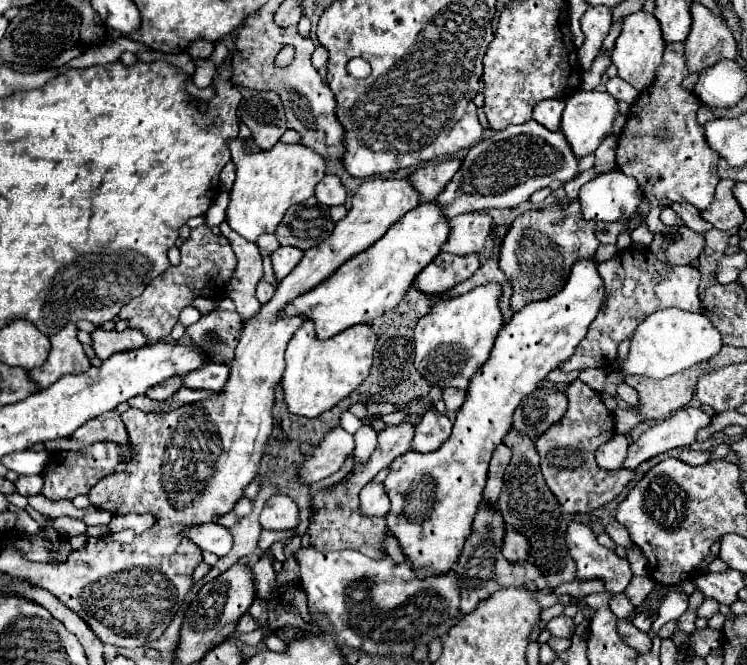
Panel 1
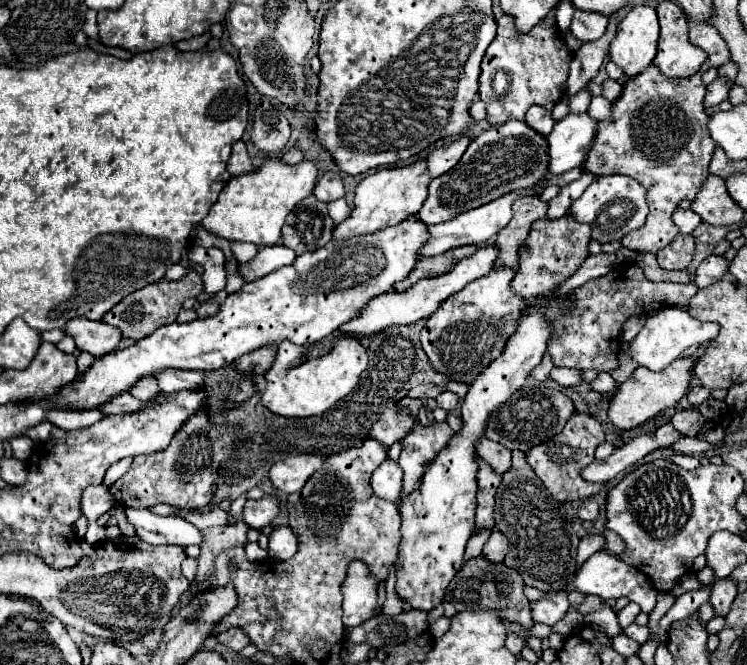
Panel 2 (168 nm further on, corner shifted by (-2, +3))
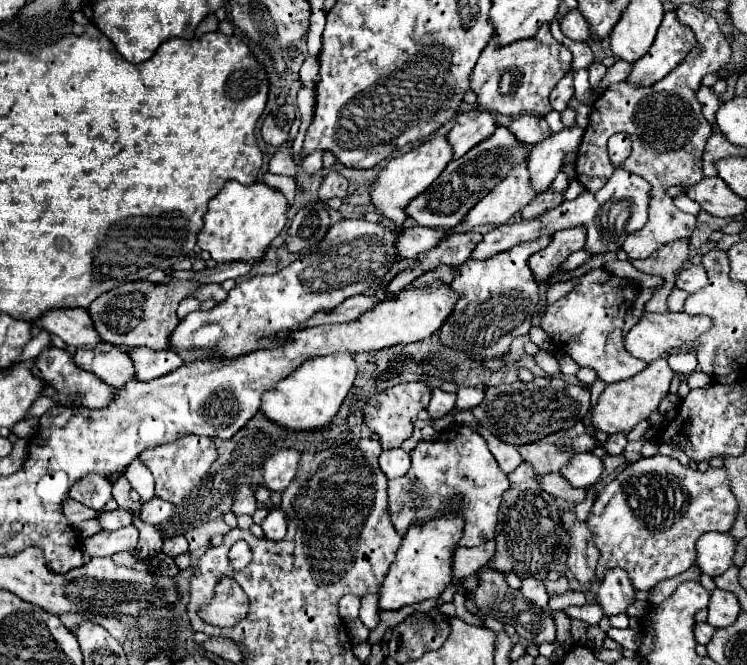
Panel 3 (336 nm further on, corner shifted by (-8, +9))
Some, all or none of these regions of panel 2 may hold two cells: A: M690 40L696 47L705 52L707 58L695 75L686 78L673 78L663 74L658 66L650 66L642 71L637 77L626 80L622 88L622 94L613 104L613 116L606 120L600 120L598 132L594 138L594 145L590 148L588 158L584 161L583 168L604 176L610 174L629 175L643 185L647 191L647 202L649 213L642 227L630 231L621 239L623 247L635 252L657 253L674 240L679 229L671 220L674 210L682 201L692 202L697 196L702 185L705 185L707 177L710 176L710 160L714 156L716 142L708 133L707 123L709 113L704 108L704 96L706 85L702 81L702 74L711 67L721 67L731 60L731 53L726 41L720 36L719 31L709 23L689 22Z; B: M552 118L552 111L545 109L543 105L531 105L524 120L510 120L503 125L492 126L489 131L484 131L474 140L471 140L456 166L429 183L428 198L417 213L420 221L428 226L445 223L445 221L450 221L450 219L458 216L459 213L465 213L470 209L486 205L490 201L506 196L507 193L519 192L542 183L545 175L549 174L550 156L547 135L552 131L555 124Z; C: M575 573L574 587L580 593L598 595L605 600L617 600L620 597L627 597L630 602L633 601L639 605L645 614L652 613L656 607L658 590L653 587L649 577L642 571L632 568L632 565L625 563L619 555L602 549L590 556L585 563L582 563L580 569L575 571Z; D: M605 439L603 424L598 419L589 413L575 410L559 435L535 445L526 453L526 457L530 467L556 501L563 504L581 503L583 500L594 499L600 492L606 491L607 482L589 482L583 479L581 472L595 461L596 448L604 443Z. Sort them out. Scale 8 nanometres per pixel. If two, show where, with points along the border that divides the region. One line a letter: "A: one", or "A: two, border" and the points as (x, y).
A: one
B: two, border (523, 121), (535, 129), (546, 136)
C: one
D: one

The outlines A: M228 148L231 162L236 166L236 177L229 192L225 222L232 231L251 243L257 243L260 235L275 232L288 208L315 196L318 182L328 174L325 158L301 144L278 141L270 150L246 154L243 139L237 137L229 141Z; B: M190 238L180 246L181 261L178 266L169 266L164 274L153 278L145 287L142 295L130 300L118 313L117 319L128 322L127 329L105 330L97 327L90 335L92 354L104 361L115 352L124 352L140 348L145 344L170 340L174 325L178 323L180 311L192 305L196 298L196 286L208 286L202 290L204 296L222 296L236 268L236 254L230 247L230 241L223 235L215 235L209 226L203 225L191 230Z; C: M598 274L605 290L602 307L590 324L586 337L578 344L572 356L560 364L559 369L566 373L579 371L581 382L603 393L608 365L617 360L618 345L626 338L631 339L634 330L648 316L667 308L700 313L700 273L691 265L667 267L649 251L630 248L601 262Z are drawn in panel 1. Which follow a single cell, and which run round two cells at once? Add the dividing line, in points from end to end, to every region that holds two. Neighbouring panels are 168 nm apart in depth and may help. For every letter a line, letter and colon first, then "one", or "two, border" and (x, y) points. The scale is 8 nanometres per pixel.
A: one
B: two, border (127, 329), (139, 329), (149, 342)
C: two, border (607, 368), (603, 366), (581, 369), (579, 371)

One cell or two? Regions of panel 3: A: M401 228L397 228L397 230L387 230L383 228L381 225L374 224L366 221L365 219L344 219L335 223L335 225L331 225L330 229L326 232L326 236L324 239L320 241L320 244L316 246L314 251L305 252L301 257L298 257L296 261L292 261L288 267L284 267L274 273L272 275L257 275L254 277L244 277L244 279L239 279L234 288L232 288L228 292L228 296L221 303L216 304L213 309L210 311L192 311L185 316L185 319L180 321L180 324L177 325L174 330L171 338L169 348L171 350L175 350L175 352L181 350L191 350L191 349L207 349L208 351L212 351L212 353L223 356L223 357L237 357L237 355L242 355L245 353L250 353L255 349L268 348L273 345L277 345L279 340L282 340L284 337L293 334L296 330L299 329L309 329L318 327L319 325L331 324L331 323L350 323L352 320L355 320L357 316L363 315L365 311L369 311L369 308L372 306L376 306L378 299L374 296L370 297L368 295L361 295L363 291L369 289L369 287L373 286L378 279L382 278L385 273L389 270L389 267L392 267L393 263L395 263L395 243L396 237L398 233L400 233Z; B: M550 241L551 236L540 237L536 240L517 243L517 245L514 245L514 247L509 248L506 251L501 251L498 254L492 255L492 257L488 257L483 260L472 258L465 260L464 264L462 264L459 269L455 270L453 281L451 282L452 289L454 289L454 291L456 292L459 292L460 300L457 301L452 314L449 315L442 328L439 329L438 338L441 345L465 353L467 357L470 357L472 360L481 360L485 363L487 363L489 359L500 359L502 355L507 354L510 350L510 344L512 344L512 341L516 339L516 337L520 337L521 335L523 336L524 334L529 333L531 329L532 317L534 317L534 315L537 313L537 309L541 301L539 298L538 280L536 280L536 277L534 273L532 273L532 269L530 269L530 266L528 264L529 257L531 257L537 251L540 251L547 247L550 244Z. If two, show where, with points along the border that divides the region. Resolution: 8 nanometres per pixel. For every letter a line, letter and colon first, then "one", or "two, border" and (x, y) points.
A: two, border (360, 295), (354, 294), (328, 310), (320, 309), (316, 311), (298, 326), (300, 328)
B: one

